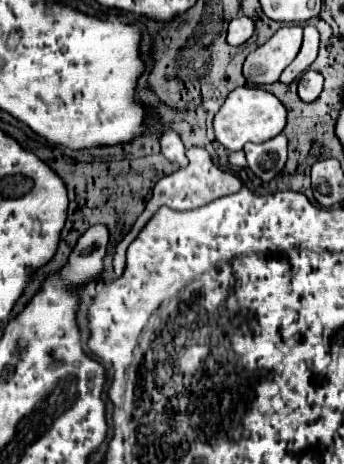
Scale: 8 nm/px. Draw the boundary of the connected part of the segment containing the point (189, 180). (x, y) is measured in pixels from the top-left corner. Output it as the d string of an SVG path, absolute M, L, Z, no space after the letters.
M192 147L192 149L186 151L186 157L188 157L188 161L190 161L186 167L178 169L176 173L172 173L172 175L168 175L168 177L164 177L164 179L160 179L160 181L156 183L154 195L152 195L152 199L148 201L146 209L140 213L140 217L136 219L136 223L132 225L132 229L128 231L128 235L116 245L116 253L114 253L114 259L112 259L112 265L114 265L114 273L116 273L116 275L122 275L122 271L124 271L124 253L126 253L128 245L136 239L136 235L140 233L140 229L146 225L146 221L154 215L154 211L156 211L160 205L168 205L170 209L178 209L178 211L186 211L186 209L202 207L202 205L206 205L206 203L210 203L210 201L214 201L214 199L218 199L218 197L224 197L224 195L230 195L230 193L240 191L242 181L240 181L236 175L232 175L232 173L228 173L228 171L222 171L218 165L214 165L214 163L212 163L212 157L210 157L210 153L208 153L206 149L202 149L202 147Z

